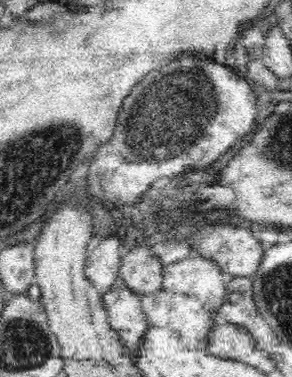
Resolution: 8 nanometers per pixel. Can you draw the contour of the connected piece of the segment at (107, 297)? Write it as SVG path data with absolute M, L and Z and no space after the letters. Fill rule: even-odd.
M121 278L102 296L113 329L129 348L131 357L138 359L150 330L150 323L142 309L142 294L129 289Z

